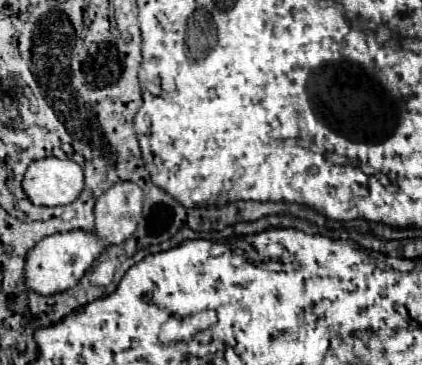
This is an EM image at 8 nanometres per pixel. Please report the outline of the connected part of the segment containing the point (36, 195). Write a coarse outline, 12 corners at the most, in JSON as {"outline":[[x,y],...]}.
{"outline":[[38,159],[22,189],[34,205],[68,205],[84,189],[70,159]]}

